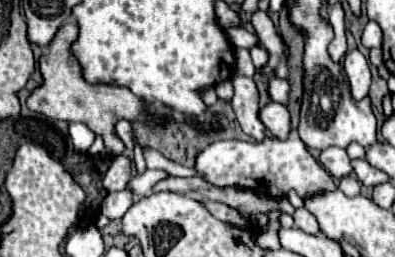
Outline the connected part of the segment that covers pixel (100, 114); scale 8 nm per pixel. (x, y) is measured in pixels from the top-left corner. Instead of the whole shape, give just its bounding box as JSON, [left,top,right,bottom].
[26,18,144,156]

